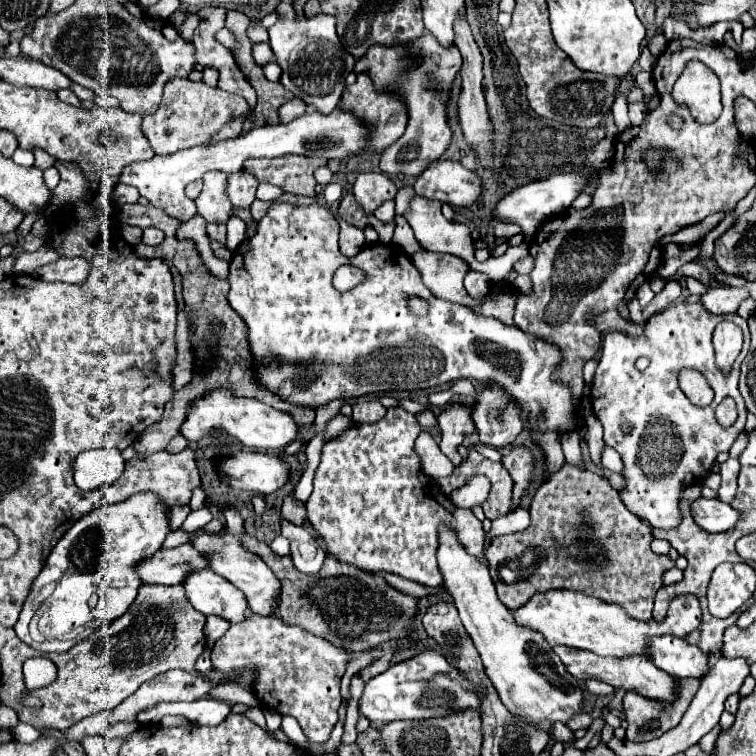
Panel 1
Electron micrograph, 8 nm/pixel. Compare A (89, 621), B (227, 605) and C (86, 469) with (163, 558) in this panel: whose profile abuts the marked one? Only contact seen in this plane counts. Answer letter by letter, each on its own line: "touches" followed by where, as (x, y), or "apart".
A: touches (143, 561)
B: touches (192, 572)
C: apart

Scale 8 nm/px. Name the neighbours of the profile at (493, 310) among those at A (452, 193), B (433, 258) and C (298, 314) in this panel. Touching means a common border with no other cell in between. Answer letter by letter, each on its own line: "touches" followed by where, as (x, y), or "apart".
A: apart
B: touches (481, 303)
C: touches (492, 317)

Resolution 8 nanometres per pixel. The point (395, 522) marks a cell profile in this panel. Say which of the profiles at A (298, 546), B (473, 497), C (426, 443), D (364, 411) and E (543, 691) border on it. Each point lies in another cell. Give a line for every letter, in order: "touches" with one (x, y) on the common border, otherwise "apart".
A: touches (322, 546)
B: touches (455, 505)
C: touches (420, 460)
D: touches (371, 423)
E: touches (460, 545)

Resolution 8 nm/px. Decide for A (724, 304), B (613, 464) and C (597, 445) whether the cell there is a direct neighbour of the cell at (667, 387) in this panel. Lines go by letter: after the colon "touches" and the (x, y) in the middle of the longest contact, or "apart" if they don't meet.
A: touches (714, 313)
B: touches (619, 456)
C: touches (603, 431)

